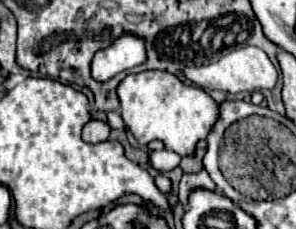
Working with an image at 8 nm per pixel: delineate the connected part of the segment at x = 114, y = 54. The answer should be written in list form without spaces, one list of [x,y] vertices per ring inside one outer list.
[[[123,31],[107,49],[95,53],[91,63],[91,75],[95,81],[109,81],[117,73],[143,65],[147,61],[145,39]]]

